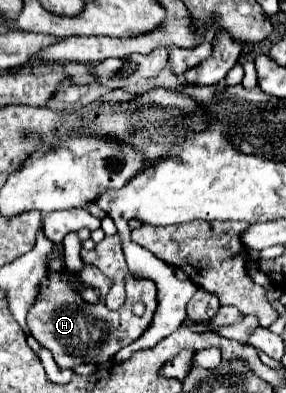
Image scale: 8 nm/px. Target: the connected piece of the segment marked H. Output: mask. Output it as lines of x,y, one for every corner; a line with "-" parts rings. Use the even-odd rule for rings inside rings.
84,265
84,269
78,273
78,279
84,285
90,285
94,289
100,289
102,297
100,303
90,305
80,299
78,291
68,283
66,273
50,273
46,283
40,289
38,301
32,305
28,313
28,329
30,335
52,353
54,361
62,369
74,369
84,363
106,363
110,361
122,347
136,341
152,323
154,311
156,311
156,283
150,279
134,279
128,275
128,293
126,303
118,311
110,311
104,305
104,297
112,287
112,279
108,279
98,267
-
134,303
144,303
146,311
142,317
136,317
132,313

